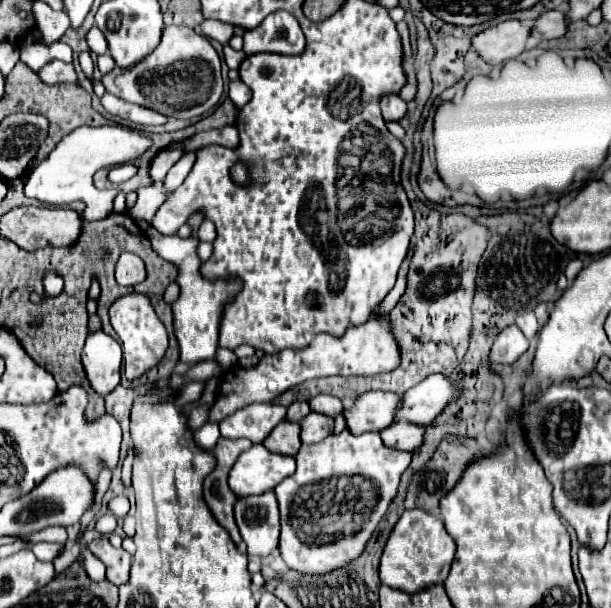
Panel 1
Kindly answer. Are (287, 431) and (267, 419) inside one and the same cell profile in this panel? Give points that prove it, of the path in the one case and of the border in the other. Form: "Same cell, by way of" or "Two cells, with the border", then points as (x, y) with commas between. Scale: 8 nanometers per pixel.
Two cells, with the border (262, 443), (270, 435), (270, 432), (273, 432), (273, 429), (279, 423), (282, 423), (286, 419)

